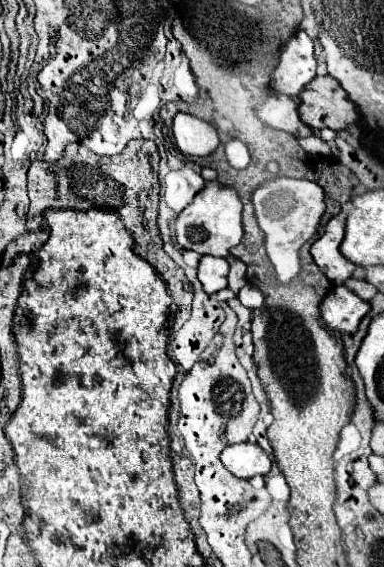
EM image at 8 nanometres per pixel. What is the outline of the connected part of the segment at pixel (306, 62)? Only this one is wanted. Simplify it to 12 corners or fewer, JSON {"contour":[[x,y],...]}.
{"contour":[[297,30],[273,70],[273,90],[295,98],[315,78],[313,40]]}

